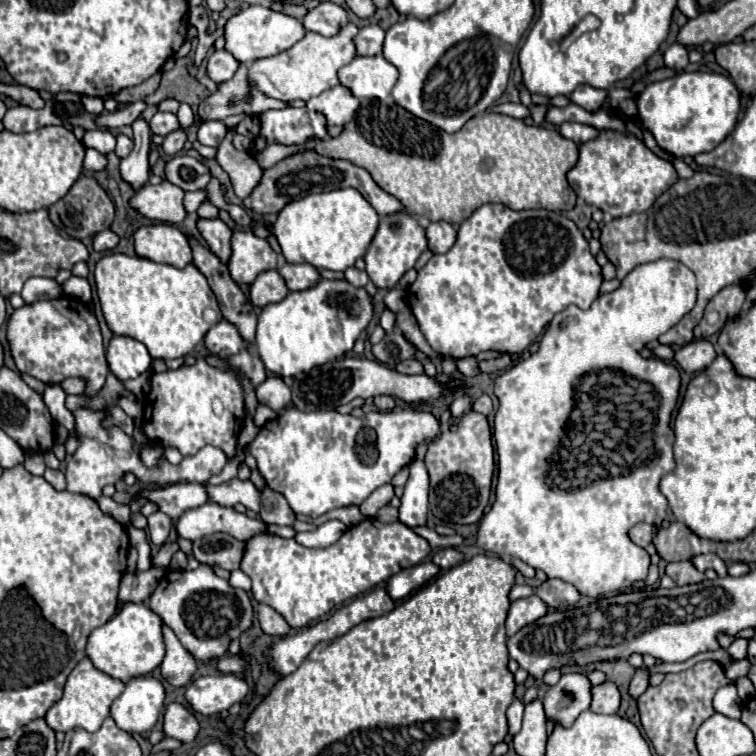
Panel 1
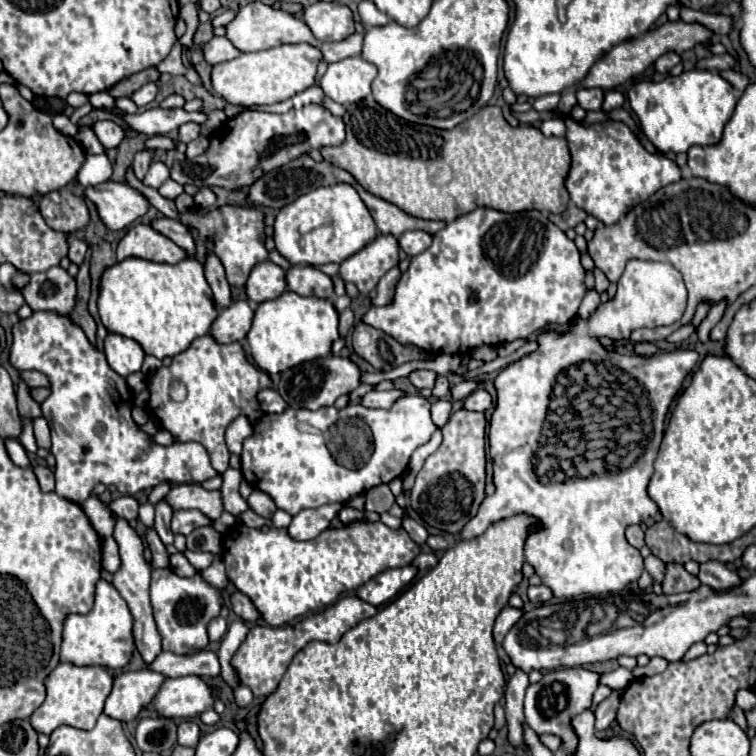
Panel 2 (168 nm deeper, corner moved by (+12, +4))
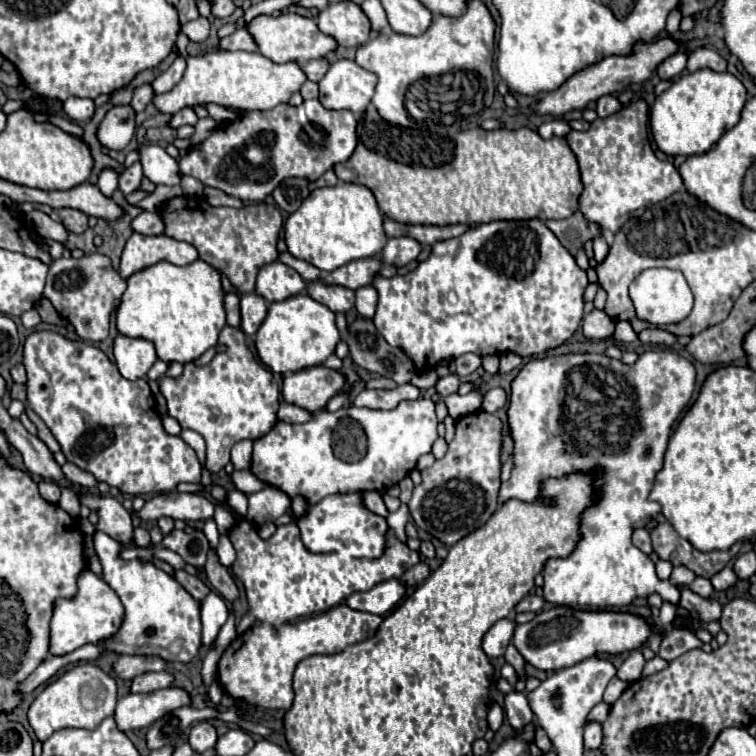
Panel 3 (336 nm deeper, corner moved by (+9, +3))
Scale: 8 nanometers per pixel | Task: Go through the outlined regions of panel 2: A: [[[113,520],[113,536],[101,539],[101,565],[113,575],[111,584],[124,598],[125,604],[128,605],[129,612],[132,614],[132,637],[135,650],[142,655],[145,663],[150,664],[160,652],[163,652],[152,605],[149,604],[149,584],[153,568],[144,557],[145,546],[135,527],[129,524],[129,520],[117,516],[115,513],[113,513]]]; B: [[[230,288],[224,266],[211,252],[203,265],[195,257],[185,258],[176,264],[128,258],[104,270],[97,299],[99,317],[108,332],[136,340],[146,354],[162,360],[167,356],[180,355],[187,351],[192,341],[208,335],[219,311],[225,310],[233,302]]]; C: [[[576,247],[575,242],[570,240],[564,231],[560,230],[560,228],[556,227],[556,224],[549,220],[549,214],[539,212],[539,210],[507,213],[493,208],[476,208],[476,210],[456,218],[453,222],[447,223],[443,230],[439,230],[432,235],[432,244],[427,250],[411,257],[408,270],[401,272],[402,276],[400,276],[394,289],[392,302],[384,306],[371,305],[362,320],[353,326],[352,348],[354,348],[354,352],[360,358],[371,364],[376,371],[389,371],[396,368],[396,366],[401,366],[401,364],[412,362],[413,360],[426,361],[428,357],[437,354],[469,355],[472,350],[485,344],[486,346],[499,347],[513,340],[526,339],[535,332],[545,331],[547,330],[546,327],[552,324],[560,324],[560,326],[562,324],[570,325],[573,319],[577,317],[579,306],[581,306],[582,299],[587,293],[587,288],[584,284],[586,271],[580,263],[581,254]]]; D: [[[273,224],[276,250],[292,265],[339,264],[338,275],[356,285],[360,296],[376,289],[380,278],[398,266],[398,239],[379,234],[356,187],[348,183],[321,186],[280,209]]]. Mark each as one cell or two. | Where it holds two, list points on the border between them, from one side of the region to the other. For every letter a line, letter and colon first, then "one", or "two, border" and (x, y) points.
A: two, border (113, 536), (112, 538), (115, 541), (120, 558), (119, 566), (113, 572), (113, 575)
B: two, border (203, 265), (204, 277), (211, 289), (213, 302), (220, 309)
C: two, border (361, 321), (378, 327), (404, 345), (411, 344), (419, 347), (428, 356)
D: two, border (378, 232), (375, 238), (346, 257), (339, 264)

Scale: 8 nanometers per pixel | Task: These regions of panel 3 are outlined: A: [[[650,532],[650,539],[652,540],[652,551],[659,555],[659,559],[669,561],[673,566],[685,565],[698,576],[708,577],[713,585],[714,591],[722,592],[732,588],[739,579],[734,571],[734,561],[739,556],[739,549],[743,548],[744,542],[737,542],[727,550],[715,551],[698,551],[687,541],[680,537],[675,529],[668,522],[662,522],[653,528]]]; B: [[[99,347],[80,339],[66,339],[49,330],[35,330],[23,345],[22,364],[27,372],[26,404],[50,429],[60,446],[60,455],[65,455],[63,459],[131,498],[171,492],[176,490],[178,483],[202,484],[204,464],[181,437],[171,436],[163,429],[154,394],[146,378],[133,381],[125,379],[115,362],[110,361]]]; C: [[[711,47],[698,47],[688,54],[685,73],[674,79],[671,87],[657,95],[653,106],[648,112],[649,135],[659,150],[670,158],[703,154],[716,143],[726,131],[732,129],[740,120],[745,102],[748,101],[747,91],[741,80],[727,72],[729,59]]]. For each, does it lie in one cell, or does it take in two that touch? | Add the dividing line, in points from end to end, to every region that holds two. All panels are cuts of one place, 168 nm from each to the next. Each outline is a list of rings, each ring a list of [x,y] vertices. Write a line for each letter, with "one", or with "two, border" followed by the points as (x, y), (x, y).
A: two, border (735, 558), (732, 558), (710, 580)
B: one
C: two, border (687, 72), (700, 68), (711, 68), (715, 71), (726, 72)

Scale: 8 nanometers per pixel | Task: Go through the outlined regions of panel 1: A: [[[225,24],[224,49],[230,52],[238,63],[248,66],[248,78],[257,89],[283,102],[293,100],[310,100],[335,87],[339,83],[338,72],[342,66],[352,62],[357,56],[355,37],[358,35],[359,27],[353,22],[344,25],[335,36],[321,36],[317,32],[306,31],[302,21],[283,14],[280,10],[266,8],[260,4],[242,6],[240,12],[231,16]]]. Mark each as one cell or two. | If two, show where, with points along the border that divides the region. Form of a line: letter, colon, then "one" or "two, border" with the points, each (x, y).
A: two, border (306, 31), (286, 50), (246, 64)

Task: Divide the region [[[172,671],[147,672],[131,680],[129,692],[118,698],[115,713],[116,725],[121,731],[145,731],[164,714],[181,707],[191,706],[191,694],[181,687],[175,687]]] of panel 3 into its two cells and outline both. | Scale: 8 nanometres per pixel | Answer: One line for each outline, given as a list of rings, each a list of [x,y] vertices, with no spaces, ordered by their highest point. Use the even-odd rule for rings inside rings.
[[[172,671],[147,672],[131,680],[129,692],[131,694],[145,694],[159,691],[173,686],[174,675]]]
[[[175,684],[153,693],[128,692],[118,698],[112,717],[123,732],[131,730],[143,732],[164,714],[191,706],[191,700],[191,694],[181,687],[175,687]]]

